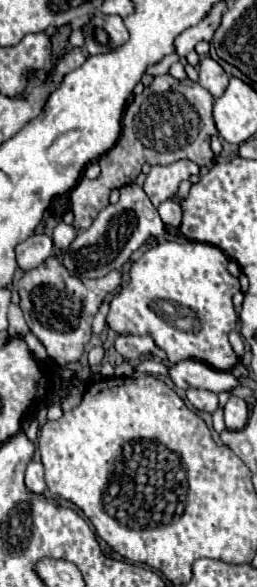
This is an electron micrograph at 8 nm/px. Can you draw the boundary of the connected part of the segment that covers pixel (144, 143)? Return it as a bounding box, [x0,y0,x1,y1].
[71,74,217,232]

